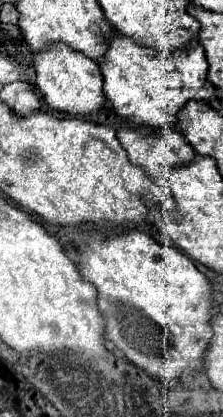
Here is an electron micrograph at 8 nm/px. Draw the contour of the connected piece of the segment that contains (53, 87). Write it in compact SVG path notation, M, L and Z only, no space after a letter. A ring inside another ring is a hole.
M54 42L52 46L46 46L44 50L34 52L32 62L36 70L36 86L50 108L68 112L72 116L84 116L104 106L104 100L106 100L102 92L104 80L102 80L98 62L90 60L82 52L70 50L68 44L64 46L64 42Z

